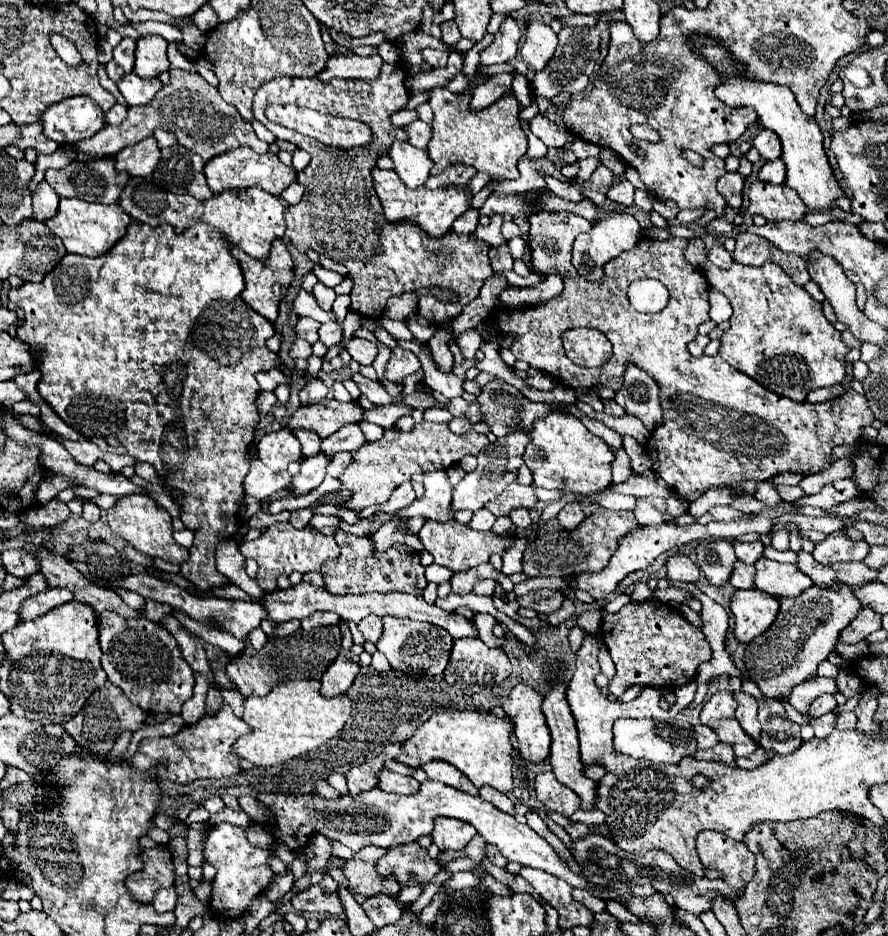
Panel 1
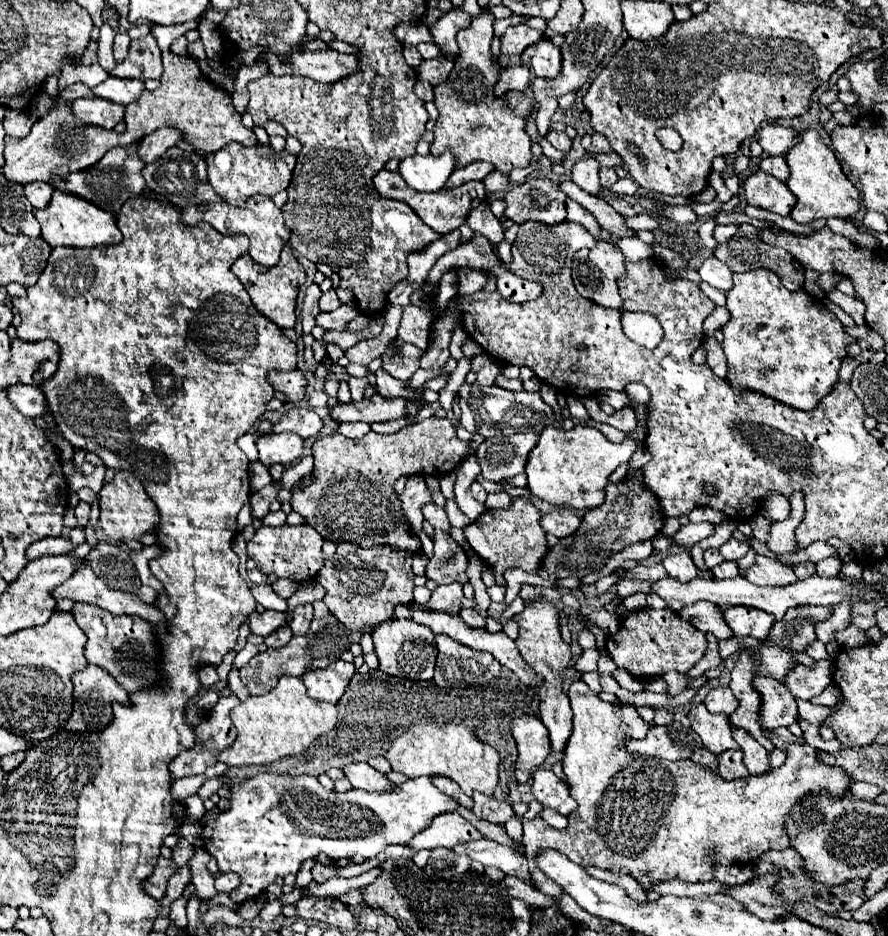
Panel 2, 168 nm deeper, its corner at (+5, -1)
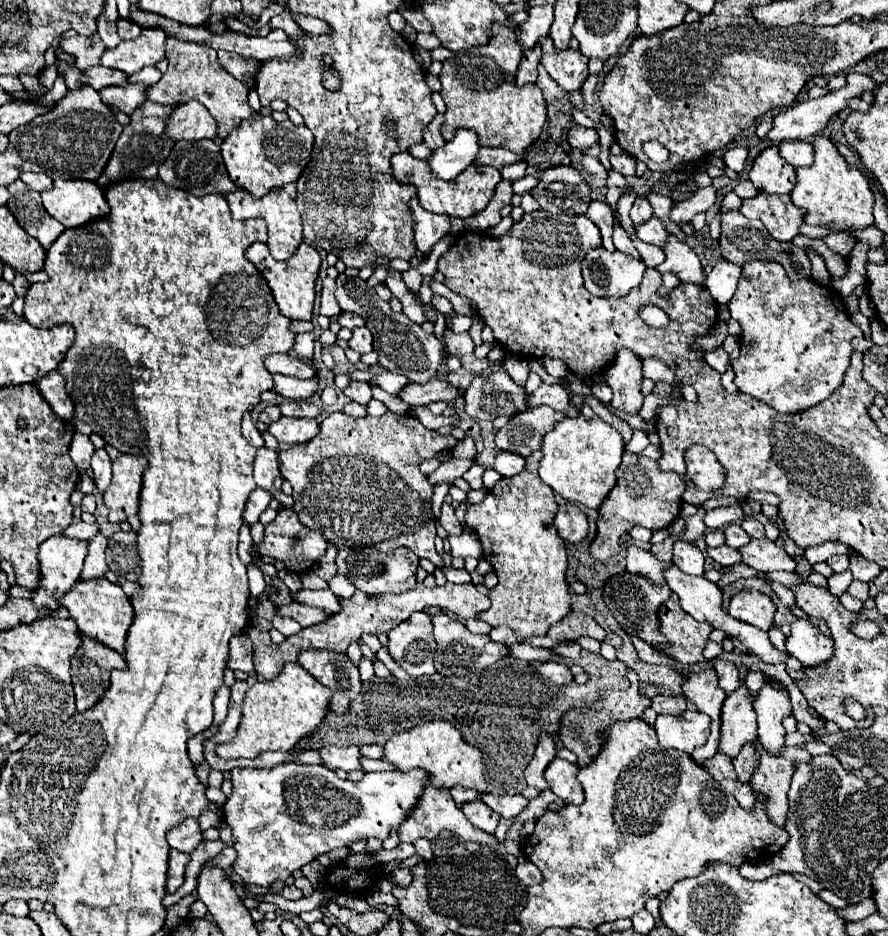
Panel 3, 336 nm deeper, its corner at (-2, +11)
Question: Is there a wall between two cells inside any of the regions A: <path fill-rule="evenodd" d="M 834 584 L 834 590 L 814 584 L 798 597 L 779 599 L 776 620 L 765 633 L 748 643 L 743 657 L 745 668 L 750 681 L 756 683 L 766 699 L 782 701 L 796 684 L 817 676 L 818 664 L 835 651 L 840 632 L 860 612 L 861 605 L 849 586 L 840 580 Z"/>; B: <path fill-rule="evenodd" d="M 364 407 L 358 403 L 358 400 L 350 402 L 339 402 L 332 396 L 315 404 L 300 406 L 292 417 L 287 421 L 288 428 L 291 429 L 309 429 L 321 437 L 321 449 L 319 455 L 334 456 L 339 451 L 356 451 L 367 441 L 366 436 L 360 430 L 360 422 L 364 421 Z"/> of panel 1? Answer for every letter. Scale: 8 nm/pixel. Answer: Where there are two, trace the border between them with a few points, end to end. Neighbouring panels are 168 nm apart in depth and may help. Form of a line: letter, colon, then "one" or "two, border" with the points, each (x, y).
A: one
B: two, border (359, 424), (346, 424), (321, 438)

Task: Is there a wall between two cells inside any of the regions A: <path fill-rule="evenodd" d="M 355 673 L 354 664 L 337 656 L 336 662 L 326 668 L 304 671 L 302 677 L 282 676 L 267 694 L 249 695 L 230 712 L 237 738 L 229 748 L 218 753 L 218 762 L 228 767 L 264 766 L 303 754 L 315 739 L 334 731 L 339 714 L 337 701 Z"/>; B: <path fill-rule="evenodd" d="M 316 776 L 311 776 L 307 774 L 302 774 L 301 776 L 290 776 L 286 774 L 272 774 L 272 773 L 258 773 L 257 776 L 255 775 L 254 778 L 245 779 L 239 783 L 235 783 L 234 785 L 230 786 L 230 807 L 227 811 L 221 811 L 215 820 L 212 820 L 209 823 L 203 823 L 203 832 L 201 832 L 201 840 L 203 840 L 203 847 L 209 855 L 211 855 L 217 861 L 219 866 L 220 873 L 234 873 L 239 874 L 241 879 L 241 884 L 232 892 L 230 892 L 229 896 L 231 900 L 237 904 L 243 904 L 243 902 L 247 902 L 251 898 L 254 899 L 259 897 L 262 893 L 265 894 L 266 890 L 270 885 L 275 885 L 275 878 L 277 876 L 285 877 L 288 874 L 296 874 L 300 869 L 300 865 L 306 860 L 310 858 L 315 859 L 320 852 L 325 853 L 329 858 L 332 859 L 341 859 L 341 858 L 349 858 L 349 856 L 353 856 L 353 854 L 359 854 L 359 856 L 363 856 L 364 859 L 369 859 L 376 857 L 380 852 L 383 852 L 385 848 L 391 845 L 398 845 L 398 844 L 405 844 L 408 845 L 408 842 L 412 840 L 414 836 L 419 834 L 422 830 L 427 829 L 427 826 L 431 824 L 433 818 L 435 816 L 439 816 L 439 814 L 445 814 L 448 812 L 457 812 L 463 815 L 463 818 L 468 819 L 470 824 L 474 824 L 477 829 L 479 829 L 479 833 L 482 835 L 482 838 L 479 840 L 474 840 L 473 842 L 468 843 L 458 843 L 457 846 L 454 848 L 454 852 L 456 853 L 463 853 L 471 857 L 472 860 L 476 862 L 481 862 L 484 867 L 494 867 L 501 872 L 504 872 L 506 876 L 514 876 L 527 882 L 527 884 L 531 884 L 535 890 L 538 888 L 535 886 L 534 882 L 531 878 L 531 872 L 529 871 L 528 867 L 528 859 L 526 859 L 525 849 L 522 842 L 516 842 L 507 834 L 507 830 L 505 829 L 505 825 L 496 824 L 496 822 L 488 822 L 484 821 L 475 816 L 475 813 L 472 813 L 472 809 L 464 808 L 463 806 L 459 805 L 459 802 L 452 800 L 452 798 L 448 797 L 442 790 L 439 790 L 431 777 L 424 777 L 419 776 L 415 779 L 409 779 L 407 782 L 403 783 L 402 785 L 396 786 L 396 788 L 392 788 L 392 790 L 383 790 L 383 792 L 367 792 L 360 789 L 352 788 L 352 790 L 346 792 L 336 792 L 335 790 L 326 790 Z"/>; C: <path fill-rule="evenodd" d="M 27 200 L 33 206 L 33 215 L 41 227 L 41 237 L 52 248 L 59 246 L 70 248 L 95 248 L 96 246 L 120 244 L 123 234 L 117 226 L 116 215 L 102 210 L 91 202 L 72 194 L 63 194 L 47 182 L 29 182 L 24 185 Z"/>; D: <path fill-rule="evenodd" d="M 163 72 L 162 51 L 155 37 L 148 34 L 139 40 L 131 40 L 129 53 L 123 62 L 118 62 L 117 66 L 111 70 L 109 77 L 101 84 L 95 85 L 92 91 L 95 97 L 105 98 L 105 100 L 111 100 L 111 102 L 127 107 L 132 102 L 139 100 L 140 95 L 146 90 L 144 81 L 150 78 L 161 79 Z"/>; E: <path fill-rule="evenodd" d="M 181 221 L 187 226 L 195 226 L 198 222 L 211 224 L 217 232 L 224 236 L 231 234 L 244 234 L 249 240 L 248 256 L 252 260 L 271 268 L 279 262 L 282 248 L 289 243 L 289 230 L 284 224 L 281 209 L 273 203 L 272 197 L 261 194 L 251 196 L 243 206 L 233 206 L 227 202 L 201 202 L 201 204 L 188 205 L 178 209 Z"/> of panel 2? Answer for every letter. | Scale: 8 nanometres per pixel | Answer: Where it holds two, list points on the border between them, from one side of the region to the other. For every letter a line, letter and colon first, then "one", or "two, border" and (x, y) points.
A: two, border (302, 677), (306, 693), (310, 697), (331, 702), (335, 705)
B: two, border (482, 837), (490, 838), (524, 854)
C: two, border (54, 190), (44, 207), (33, 209)
D: two, border (110, 75), (122, 78), (136, 78), (143, 81)
E: one

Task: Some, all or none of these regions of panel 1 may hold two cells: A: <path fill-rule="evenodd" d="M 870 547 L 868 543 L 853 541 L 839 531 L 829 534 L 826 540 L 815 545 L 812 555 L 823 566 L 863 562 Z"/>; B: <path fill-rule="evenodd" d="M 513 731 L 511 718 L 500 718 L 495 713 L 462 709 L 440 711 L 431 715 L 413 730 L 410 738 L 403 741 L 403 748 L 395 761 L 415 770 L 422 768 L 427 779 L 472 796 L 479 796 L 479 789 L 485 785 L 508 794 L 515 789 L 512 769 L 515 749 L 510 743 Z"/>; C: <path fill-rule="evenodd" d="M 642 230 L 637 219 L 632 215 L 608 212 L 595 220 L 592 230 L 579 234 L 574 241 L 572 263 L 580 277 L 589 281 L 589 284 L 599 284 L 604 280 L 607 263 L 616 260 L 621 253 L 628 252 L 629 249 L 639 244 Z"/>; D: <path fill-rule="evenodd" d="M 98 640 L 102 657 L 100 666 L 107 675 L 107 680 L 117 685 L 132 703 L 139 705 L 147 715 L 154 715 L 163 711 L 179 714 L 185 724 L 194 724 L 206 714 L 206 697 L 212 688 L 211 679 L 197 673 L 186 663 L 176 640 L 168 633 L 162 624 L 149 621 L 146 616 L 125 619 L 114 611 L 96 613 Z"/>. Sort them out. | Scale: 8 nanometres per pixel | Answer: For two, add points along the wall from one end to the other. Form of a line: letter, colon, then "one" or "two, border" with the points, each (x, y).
A: one
B: two, border (420, 767), (432, 760), (447, 762), (455, 766), (478, 789)
C: one
D: two, border (195, 672), (193, 675), (194, 686), (192, 695), (181, 706), (179, 713)

